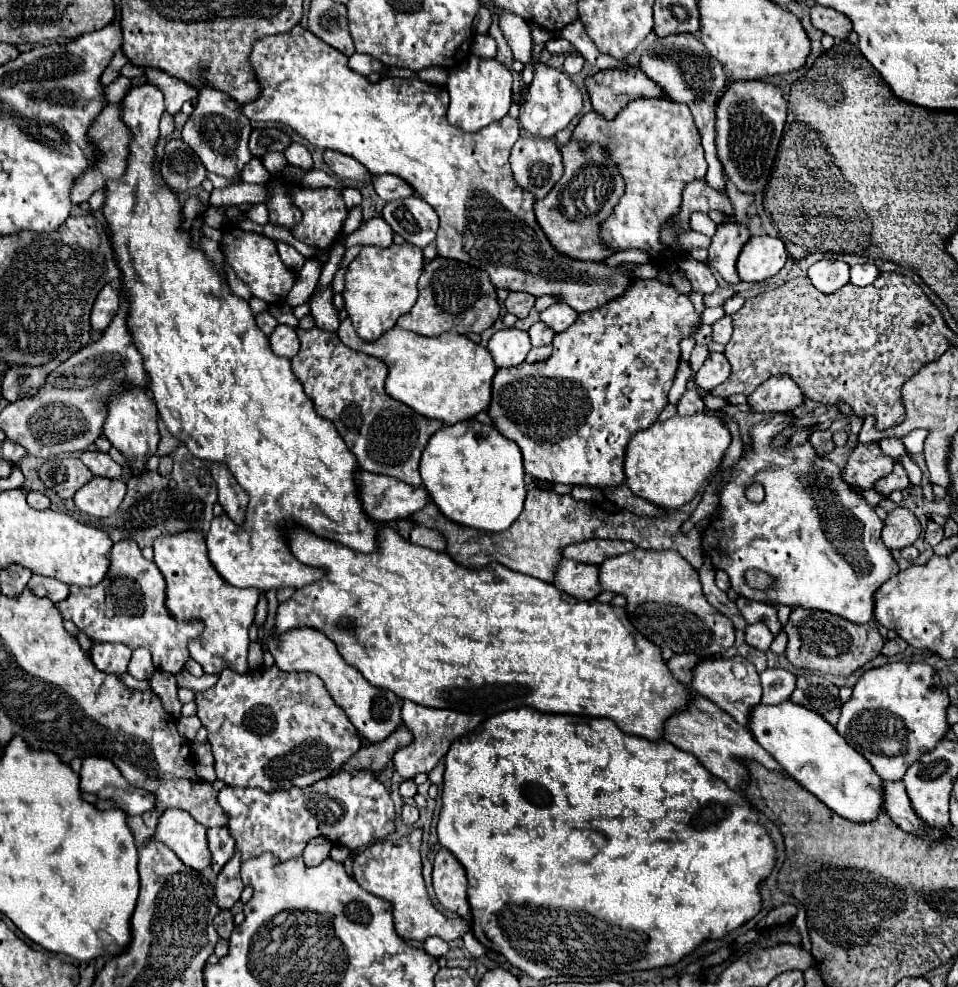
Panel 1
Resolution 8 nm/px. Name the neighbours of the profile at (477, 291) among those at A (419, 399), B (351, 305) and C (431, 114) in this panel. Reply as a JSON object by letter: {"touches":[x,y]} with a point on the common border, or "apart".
{"A":{"touches":[429,336]},"B":{"touches":[416,299]},"C":{"touches":[471,265]}}

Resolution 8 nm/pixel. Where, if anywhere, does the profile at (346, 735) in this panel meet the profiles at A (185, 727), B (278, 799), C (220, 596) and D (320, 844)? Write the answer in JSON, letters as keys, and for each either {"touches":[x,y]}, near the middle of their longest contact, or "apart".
{"A":{"touches":[200,720]},"B":{"touches":[283,789]},"C":{"touches":[234,671]},"D":"apart"}

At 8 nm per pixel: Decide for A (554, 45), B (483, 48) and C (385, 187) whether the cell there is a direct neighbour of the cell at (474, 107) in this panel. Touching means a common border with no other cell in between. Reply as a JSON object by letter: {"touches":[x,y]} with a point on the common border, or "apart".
{"A":"apart","B":{"touches":[482,57]},"C":"apart"}

